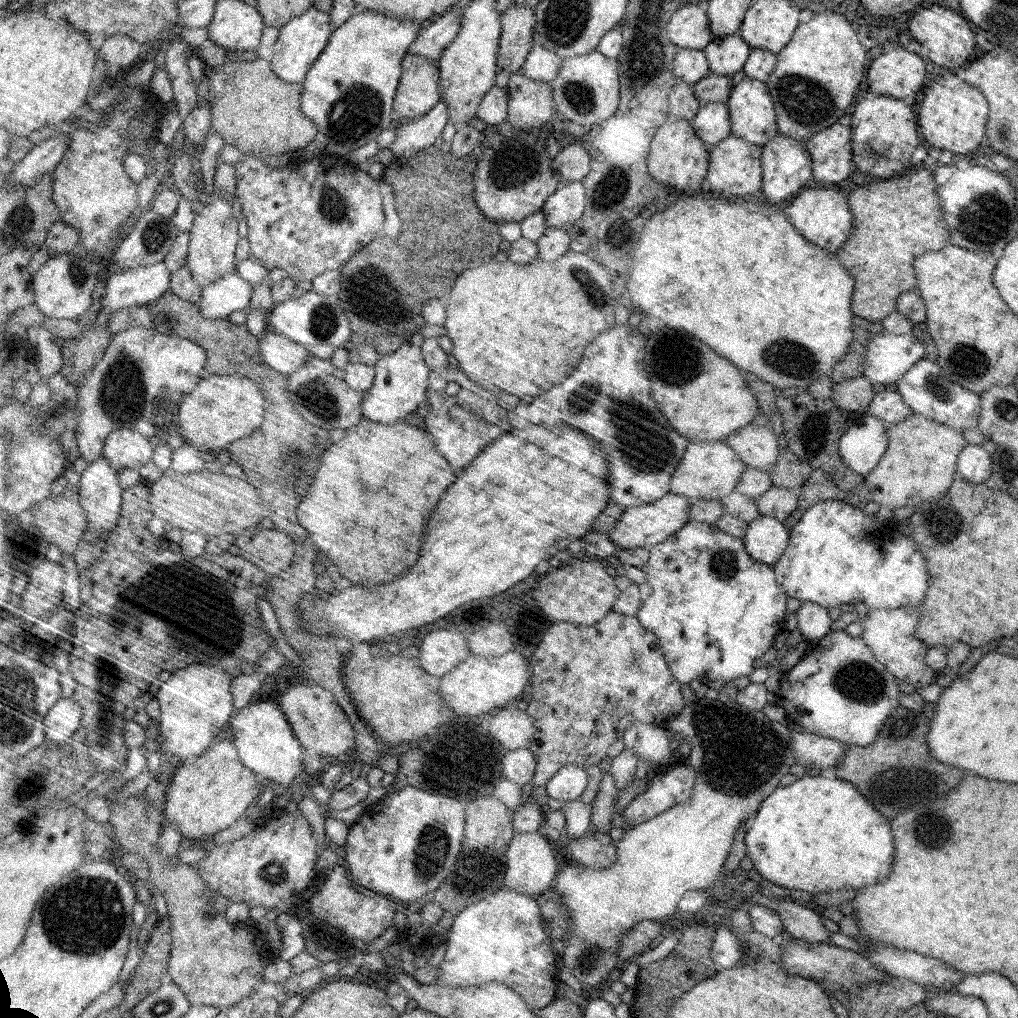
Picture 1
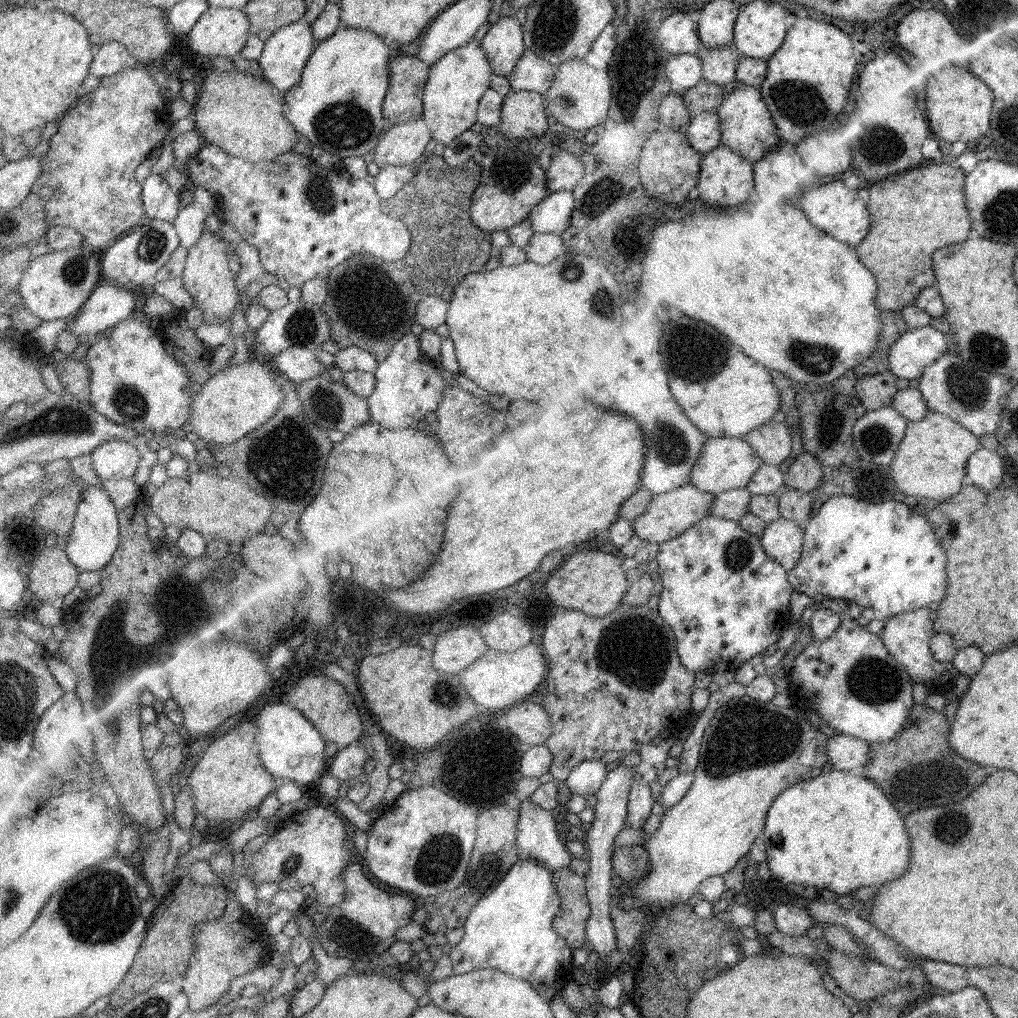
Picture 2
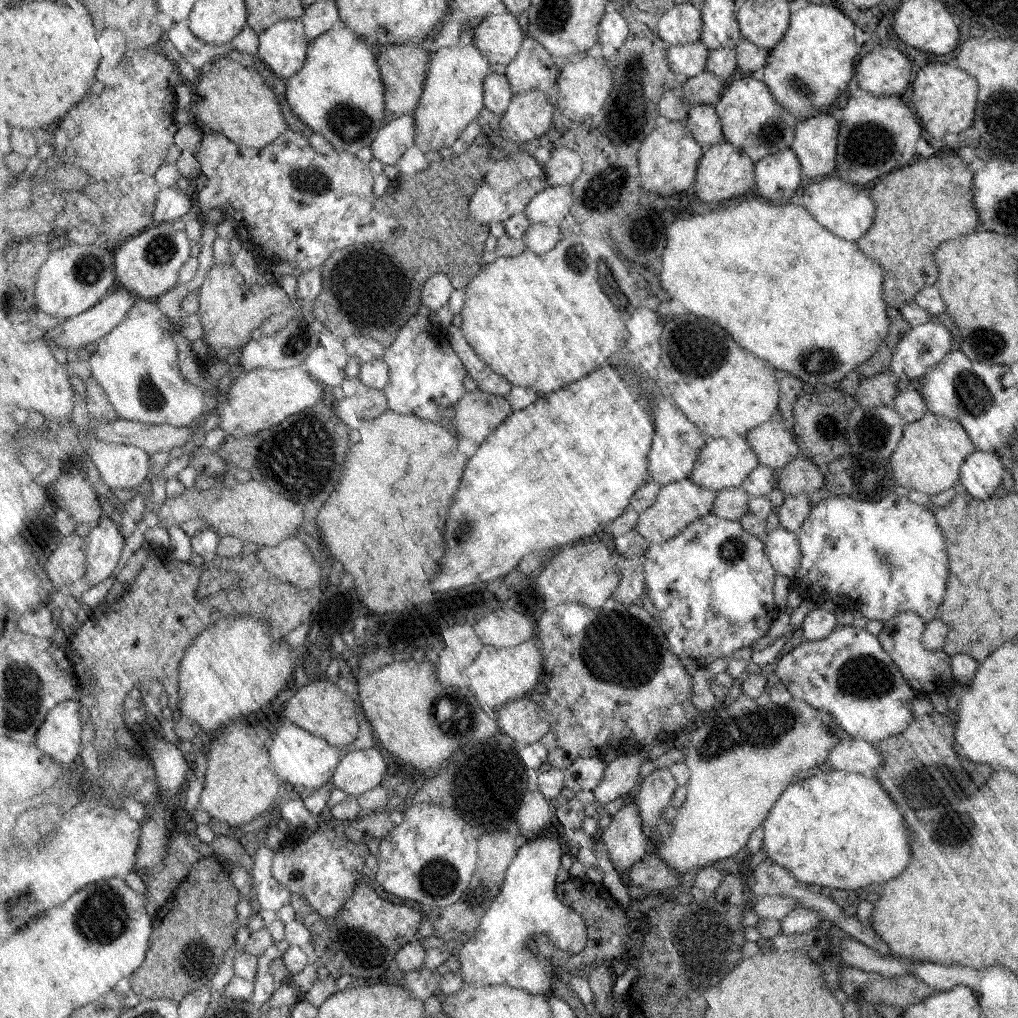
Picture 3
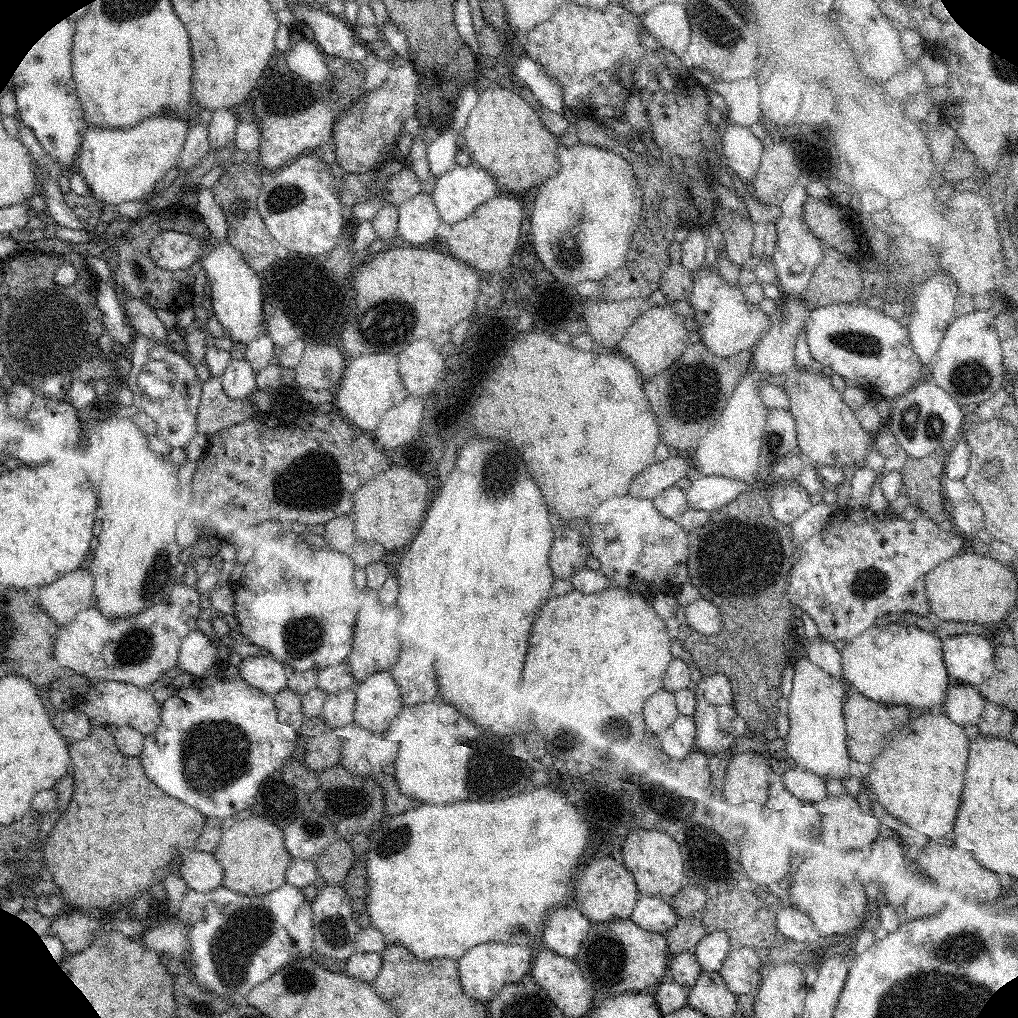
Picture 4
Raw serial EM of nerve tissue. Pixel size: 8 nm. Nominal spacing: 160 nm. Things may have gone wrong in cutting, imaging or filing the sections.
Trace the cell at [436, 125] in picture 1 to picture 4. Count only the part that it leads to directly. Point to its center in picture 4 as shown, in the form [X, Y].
[822, 656]

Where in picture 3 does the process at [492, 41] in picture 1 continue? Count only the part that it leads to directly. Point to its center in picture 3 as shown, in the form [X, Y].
[454, 95]

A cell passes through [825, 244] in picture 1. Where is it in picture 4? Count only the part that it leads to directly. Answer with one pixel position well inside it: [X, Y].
[485, 970]

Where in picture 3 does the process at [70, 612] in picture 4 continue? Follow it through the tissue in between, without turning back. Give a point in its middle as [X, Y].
[861, 758]

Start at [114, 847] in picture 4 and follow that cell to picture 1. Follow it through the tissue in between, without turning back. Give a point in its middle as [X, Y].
[994, 566]

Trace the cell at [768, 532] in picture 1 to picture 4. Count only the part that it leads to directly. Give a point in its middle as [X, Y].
[263, 673]

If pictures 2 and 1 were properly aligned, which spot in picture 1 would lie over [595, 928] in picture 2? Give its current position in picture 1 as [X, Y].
[589, 933]

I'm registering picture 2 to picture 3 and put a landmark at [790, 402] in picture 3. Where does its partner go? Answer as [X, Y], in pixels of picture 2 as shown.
[800, 404]

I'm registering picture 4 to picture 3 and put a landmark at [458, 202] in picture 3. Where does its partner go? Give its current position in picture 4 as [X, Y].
[742, 680]

